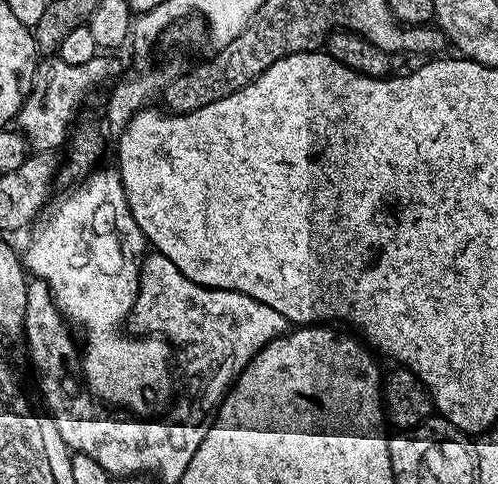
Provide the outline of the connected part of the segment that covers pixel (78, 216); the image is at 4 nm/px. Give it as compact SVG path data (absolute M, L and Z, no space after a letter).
M116 166L104 167L94 170L76 188L78 191L74 193L73 199L65 199L58 205L57 212L49 223L49 231L39 232L34 237L33 244L23 251L26 272L47 284L58 308L74 324L85 322L93 327L101 323L101 315L97 312L100 307L105 307L106 313L113 319L123 318L125 310L128 307L130 310L131 301L136 300L139 290L141 262L147 254L147 240L131 213L128 199L125 198L121 172Z

